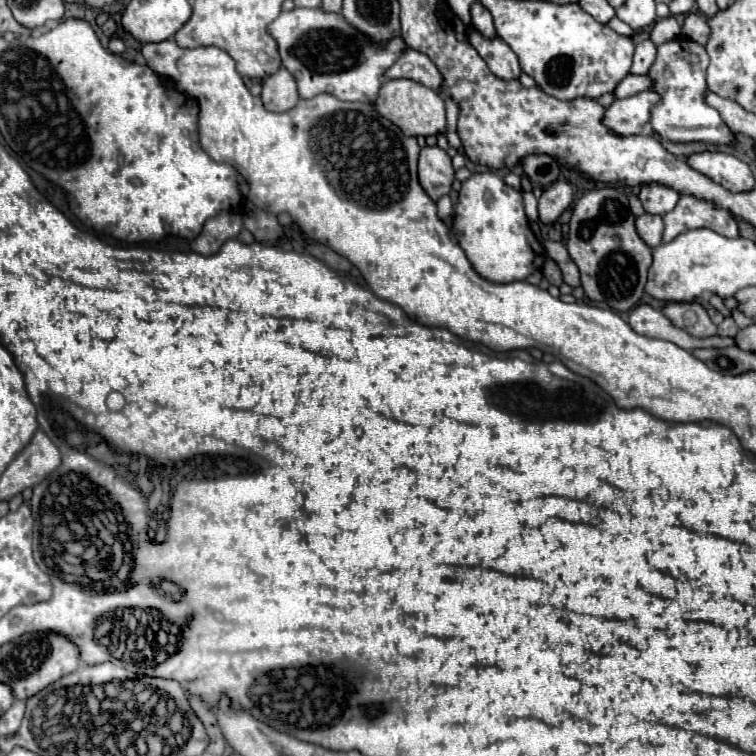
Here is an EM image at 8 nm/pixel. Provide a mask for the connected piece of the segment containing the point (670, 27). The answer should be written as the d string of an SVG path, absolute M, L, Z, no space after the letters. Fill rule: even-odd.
M669 15L667 19L659 19L653 27L653 33L651 33L651 41L655 45L661 45L661 43L677 39L677 37L681 37L681 27L673 15Z

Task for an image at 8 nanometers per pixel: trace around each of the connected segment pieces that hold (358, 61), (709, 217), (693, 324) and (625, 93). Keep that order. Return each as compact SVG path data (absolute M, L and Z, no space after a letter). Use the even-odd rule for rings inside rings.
M321 7L281 13L267 31L277 41L281 65L293 75L293 79L297 79L297 89L303 99L311 99L321 93L335 95L341 101L375 99L383 83L383 71L389 69L405 49L405 41L401 37L391 39L385 47L375 47L339 13L325 13Z
M681 195L675 209L663 217L663 223L663 243L669 243L677 235L681 235L681 231L691 229L711 229L725 237L739 237L737 221L729 211L719 209L709 201L697 199L693 195Z
M667 303L661 313L679 329L693 337L713 337L717 327L711 323L707 311L699 303Z
M627 75L613 91L615 97L629 97L639 91L647 91L651 87L651 79L647 75Z

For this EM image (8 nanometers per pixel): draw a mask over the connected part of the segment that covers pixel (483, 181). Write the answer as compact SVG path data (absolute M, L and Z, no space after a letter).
M487 171L487 173L473 173L467 181L463 181L459 199L453 207L453 235L457 237L459 247L465 251L467 259L473 263L473 269L493 283L513 283L527 279L533 271L541 269L545 263L545 249L533 235L529 221L523 211L521 195L509 187L499 175Z

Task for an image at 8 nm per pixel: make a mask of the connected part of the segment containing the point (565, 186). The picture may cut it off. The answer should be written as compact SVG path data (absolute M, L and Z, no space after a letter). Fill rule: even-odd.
M557 181L549 185L539 197L539 221L549 225L559 219L559 215L571 205L573 189L567 181Z

